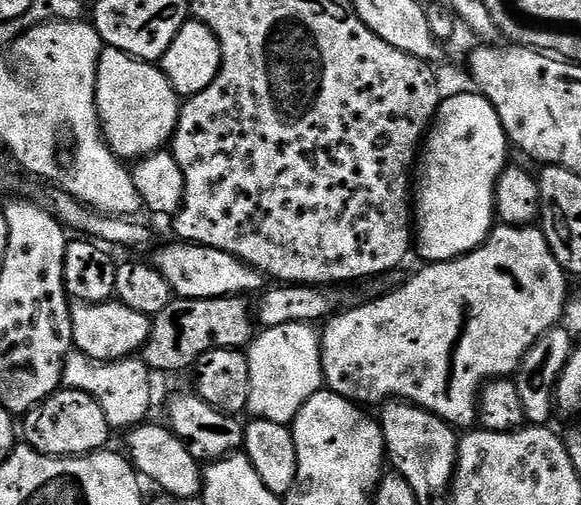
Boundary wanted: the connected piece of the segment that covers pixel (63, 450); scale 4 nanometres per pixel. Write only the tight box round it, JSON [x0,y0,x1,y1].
[22,386,113,456]

